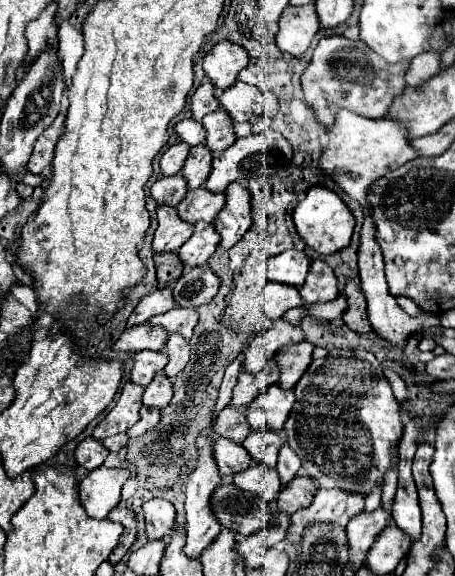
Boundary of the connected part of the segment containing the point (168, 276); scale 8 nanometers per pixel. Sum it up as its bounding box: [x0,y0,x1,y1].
[153,253,183,289]

